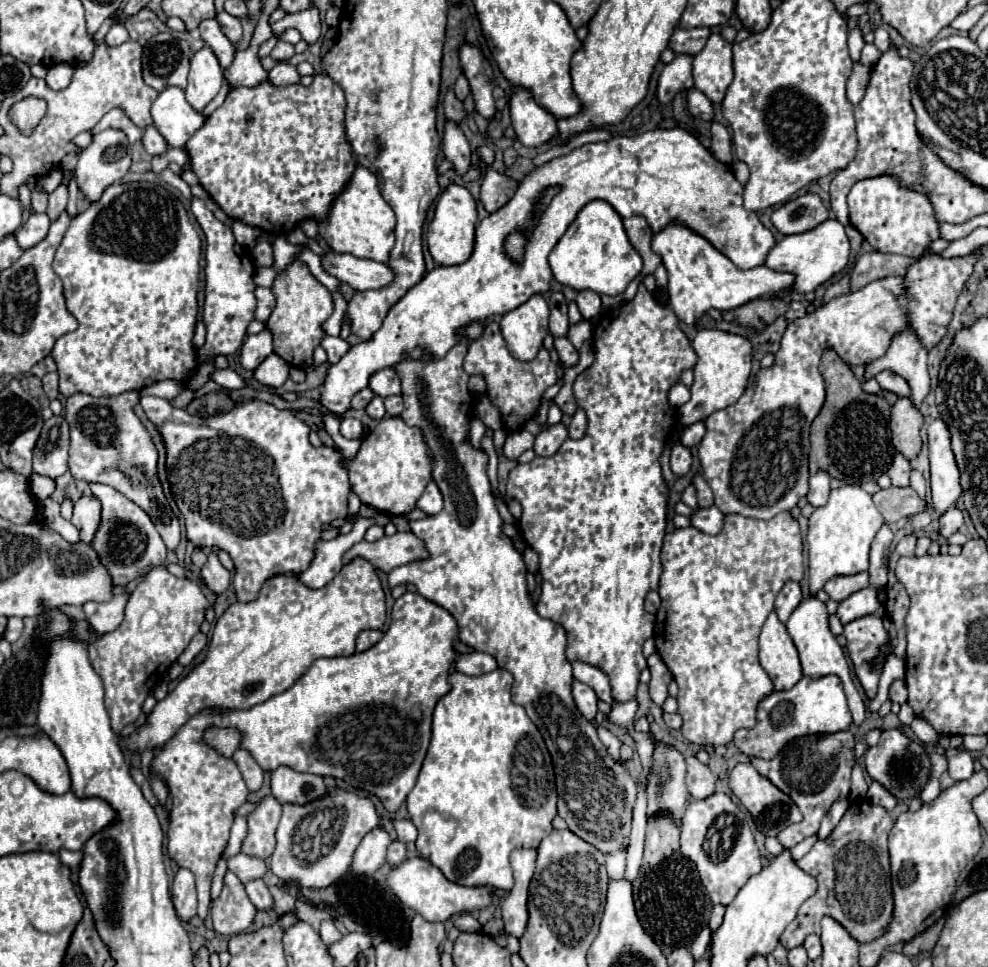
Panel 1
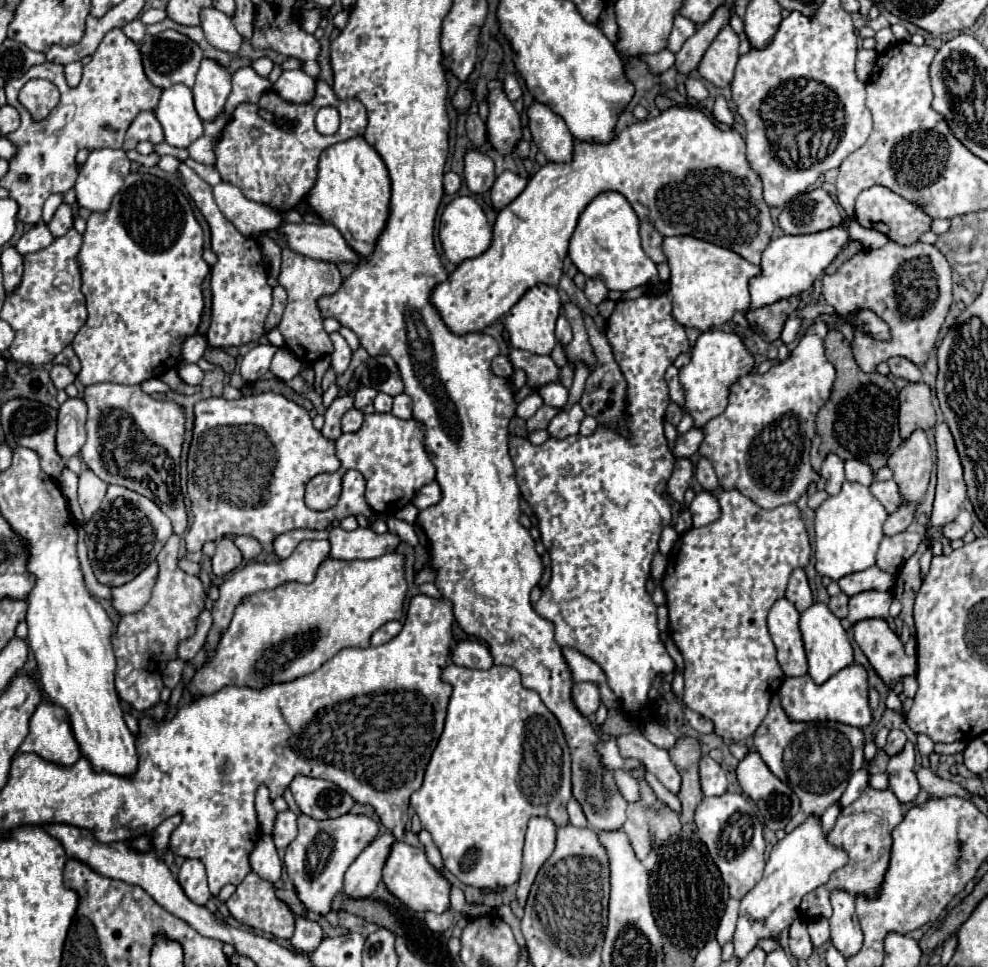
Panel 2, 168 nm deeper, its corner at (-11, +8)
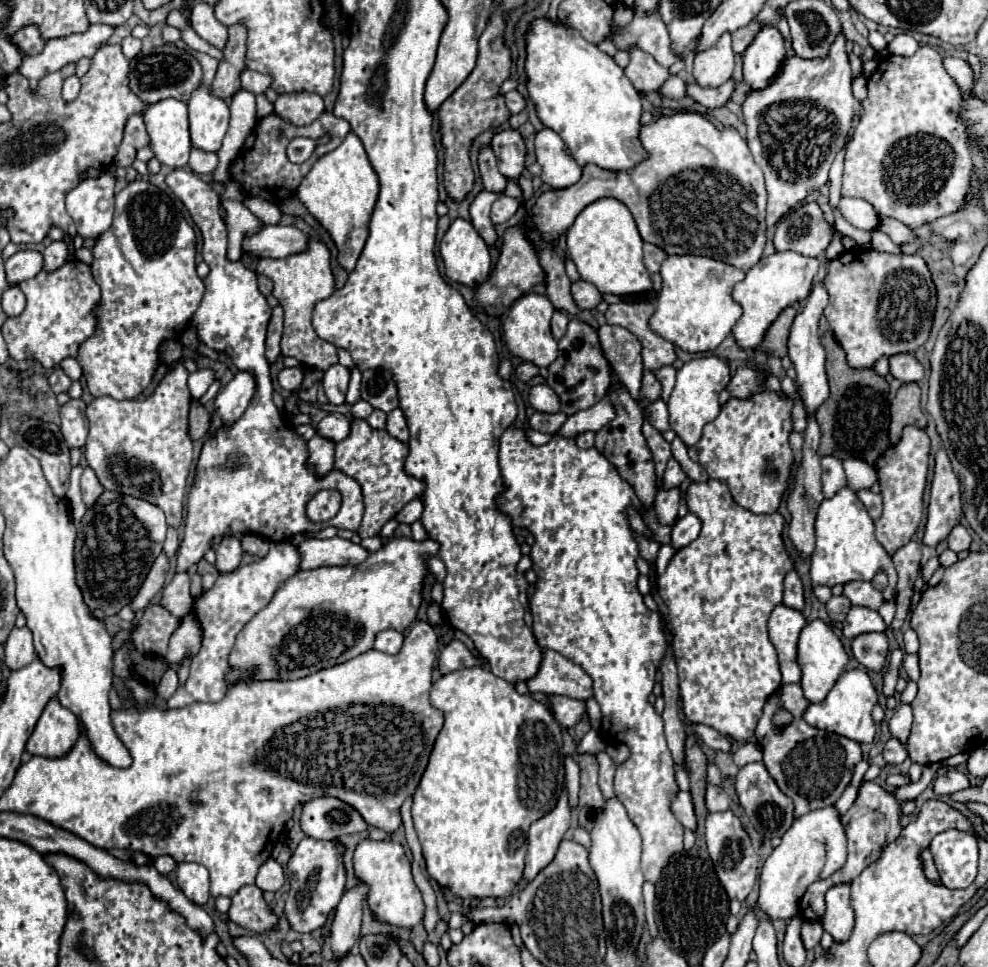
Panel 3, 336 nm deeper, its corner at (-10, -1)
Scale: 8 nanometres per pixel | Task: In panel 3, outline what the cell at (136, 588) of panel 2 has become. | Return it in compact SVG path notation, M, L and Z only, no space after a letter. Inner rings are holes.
M162 552L162 554L154 560L154 566L150 568L150 572L148 572L148 576L146 576L140 592L138 592L138 596L132 600L132 604L130 604L132 610L138 612L138 610L146 608L148 602L154 598L154 594L158 594L160 588L164 588L168 568L170 568L170 560L168 560L168 556Z

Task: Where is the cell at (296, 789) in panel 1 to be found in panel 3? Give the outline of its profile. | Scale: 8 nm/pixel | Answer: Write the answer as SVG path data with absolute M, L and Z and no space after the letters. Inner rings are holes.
M330 796L306 802L300 824L304 834L316 840L336 840L342 834L364 832L368 828L364 818L352 806Z

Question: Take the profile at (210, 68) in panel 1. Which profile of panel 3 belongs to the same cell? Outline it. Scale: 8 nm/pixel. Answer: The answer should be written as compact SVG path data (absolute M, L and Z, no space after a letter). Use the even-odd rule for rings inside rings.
M200 86L188 102L188 120L192 148L204 152L218 152L222 146L222 138L228 130L228 104L212 96L208 88Z

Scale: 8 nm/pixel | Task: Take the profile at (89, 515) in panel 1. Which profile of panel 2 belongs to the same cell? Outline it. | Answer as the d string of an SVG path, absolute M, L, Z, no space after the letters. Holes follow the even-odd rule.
M85 469L79 477L79 505L83 509L83 517L91 519L103 501L103 495L107 491L107 483L101 481L93 471Z

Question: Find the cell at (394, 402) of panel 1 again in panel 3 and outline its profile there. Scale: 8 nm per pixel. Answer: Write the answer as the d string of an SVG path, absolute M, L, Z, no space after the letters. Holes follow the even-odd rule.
M396 408L396 410L392 410L392 412L388 414L386 430L388 430L388 434L390 434L390 436L394 436L396 440L400 440L400 442L404 442L404 444L408 442L406 418L404 418L404 414L402 414L402 410L400 410L400 408Z

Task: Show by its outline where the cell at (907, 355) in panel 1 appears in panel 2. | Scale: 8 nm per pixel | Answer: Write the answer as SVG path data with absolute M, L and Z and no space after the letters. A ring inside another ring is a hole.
M889 241L881 249L863 249L845 261L837 273L823 275L823 297L839 315L857 313L867 307L889 323L889 343L873 341L869 335L855 331L853 353L865 373L873 373L879 363L889 361L893 355L911 359L917 367L923 367L937 345L941 325L945 323L953 299L951 265L935 245L915 243L901 247Z

